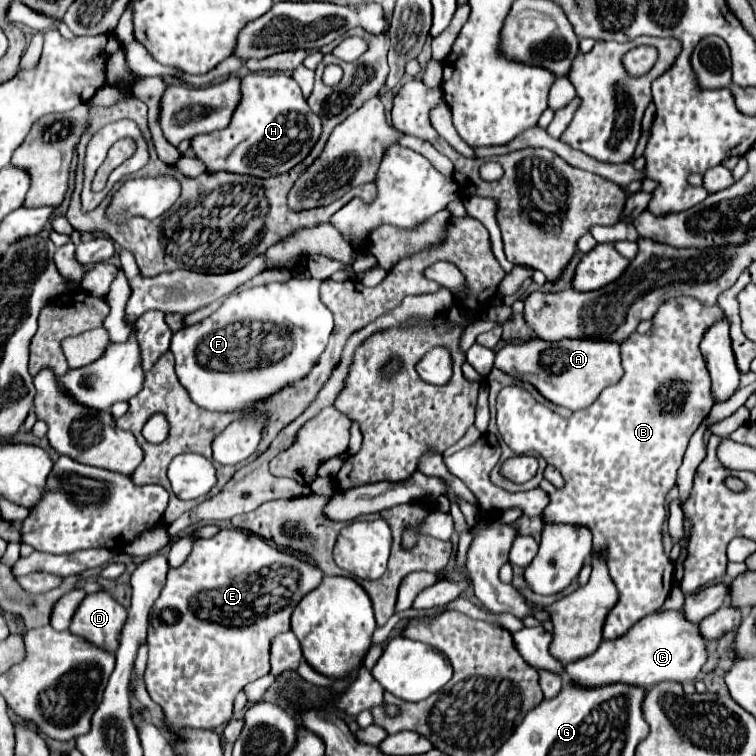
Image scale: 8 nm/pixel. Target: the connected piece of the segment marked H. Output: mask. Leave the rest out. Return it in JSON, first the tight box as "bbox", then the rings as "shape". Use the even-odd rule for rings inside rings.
{"bbox":[190,73,322,177],"shape":[[[250,73],[242,77],[242,99],[238,107],[234,109],[232,121],[226,129],[208,133],[208,135],[196,135],[190,141],[190,147],[196,155],[206,165],[206,172],[216,173],[218,171],[227,171],[228,173],[240,173],[240,175],[252,175],[252,177],[274,177],[290,171],[294,165],[298,165],[314,147],[322,133],[322,125],[318,115],[314,115],[302,97],[302,91],[298,83],[286,75],[286,73]]]}

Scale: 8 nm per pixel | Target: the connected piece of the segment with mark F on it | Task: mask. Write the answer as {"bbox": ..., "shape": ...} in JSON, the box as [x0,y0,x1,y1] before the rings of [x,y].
{"bbox":[170,277,334,413],"shape":[[[294,277],[288,283],[268,283],[244,289],[240,293],[232,293],[222,303],[222,307],[214,313],[216,319],[204,319],[174,333],[170,351],[176,357],[176,375],[190,393],[192,401],[210,411],[248,413],[254,407],[254,401],[266,399],[292,381],[304,377],[318,361],[334,327],[332,313],[320,301],[318,289],[320,281],[312,277]]]}

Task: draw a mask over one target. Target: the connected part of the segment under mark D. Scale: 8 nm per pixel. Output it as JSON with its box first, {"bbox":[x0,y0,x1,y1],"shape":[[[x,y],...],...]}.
{"bbox":[70,591,126,653],"shape":[[[108,591],[90,593],[78,607],[70,631],[108,653],[114,653],[120,645],[118,635],[124,627],[126,615],[126,607],[114,601]]]}

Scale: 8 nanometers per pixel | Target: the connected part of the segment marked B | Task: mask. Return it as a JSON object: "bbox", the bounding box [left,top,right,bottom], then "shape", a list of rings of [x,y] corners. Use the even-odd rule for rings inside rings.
{"bbox":[496,297,724,639],"shape":[[[676,297],[666,301],[654,315],[652,327],[646,335],[632,333],[622,343],[624,377],[616,385],[606,387],[590,407],[576,411],[570,417],[570,421],[558,417],[548,407],[536,403],[524,389],[516,385],[504,387],[498,395],[496,403],[498,429],[504,443],[514,453],[526,453],[526,451],[540,453],[548,465],[554,465],[562,473],[566,481],[562,489],[557,489],[549,481],[542,480],[540,487],[550,495],[550,503],[542,511],[540,519],[544,523],[570,523],[588,527],[592,531],[592,555],[604,553],[604,563],[608,565],[610,579],[618,589],[618,601],[606,615],[602,627],[604,639],[616,639],[624,635],[636,621],[662,607],[674,585],[674,565],[670,557],[664,553],[662,545],[662,523],[666,521],[666,497],[670,489],[676,487],[678,467],[682,465],[682,457],[686,453],[692,433],[706,419],[706,415],[714,405],[714,397],[710,395],[710,375],[704,367],[704,359],[698,345],[702,341],[704,331],[722,315],[724,311],[718,305],[704,307],[692,297]],[[676,379],[684,381],[686,385],[680,409],[662,411],[662,403],[658,399],[658,387],[662,383]]]}

